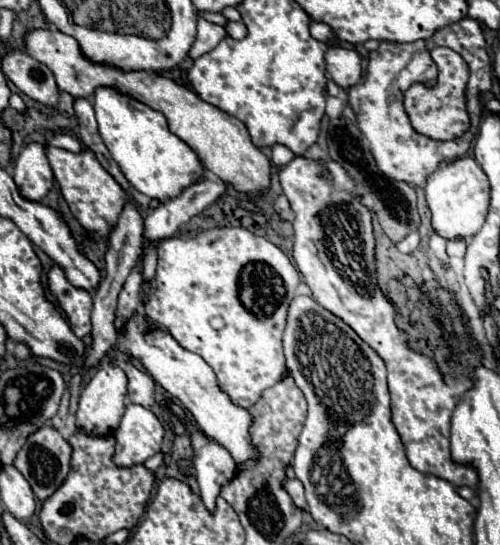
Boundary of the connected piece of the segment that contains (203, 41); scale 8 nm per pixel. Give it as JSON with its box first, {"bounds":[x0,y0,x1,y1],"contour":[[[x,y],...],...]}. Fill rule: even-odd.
{"bounds":[189,18,227,58],"contour":[[[199,18],[199,26],[197,26],[197,38],[193,42],[193,48],[189,52],[191,58],[199,58],[205,52],[209,52],[211,48],[215,48],[223,38],[227,36],[227,30],[223,26],[211,24],[205,18]]]}

